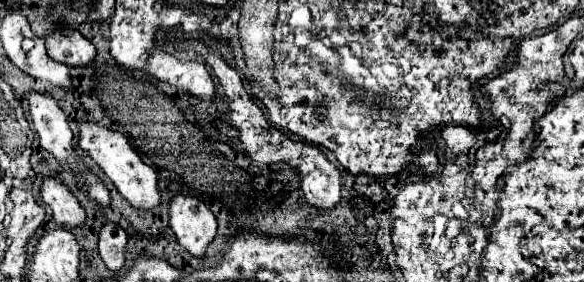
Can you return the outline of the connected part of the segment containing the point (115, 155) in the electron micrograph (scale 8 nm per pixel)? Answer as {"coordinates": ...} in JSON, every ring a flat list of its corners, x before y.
{"coordinates":[[79,120,79,140,77,140,77,146,105,172,105,176,115,184,119,194,127,202,131,202,131,206,143,208,143,210,151,210,151,208,155,208,159,204,161,192,159,192,159,186,157,186,155,170,141,162,139,154,129,146,127,138,121,132]]}

